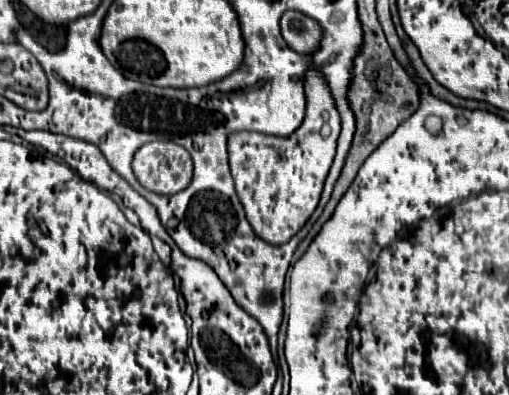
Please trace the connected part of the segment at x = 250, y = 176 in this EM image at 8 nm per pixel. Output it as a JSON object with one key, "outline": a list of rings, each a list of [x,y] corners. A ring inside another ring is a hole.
{"outline":[[[309,70],[305,92],[307,116],[291,136],[281,138],[261,132],[233,132],[227,142],[235,190],[247,212],[247,220],[255,234],[271,244],[289,242],[317,208],[325,176],[335,156],[337,134],[341,130],[327,82],[319,72]]]}

